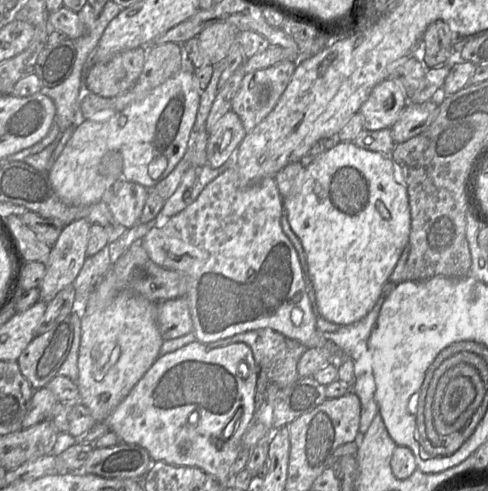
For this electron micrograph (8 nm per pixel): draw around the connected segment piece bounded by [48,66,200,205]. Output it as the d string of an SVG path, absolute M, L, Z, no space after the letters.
M185 66L143 98L121 111L103 110L83 120L66 143L62 153L48 171L57 196L68 205L88 205L100 202L104 192L115 182L127 181L153 189L178 164L186 153L190 134L199 107L200 94L194 68Z

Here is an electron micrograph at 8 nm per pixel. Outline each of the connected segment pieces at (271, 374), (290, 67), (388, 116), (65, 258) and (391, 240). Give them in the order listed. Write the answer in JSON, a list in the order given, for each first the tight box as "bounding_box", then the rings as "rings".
[{"bounding_box":[205,328,307,388],"rings":[[[263,328],[251,330],[205,345],[210,348],[217,348],[239,342],[245,343],[251,348],[256,364],[260,370],[266,372],[271,384],[276,385],[277,387],[285,388],[299,378],[297,373],[297,364],[307,348],[300,342],[296,340],[289,340],[284,335],[274,331],[273,329]]]},{"bounding_box":[230,61,296,133],"rings":[[[282,61],[243,77],[230,110],[239,116],[246,133],[251,132],[276,106],[291,80],[296,64]]]},{"bounding_box":[360,78,407,129],"rings":[[[389,78],[381,81],[360,107],[364,129],[392,128],[407,104],[407,97],[397,82]]]},{"bounding_box":[40,219,90,303],"rings":[[[84,219],[65,225],[46,262],[46,273],[40,283],[40,300],[49,303],[65,287],[73,284],[85,259],[90,223]]]},{"bounding_box":[283,142,409,326],"rings":[[[339,142],[305,166],[300,192],[283,198],[283,208],[306,255],[316,314],[340,326],[364,318],[409,242],[407,188],[396,181],[391,156]]]}]

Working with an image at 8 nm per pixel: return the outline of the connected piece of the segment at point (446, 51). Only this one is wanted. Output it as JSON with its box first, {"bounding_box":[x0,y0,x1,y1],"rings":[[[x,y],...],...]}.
{"bounding_box":[423,20,452,68],"rings":[[[442,20],[431,23],[423,34],[425,45],[424,62],[429,68],[443,66],[450,56],[452,33]]]}

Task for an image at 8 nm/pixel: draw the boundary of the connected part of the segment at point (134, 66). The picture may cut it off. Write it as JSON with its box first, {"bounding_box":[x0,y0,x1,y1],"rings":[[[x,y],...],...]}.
{"bounding_box":[86,47,146,98],"rings":[[[139,47],[121,52],[106,63],[92,65],[86,77],[86,88],[105,98],[126,92],[139,78],[145,56],[146,48]]]}

